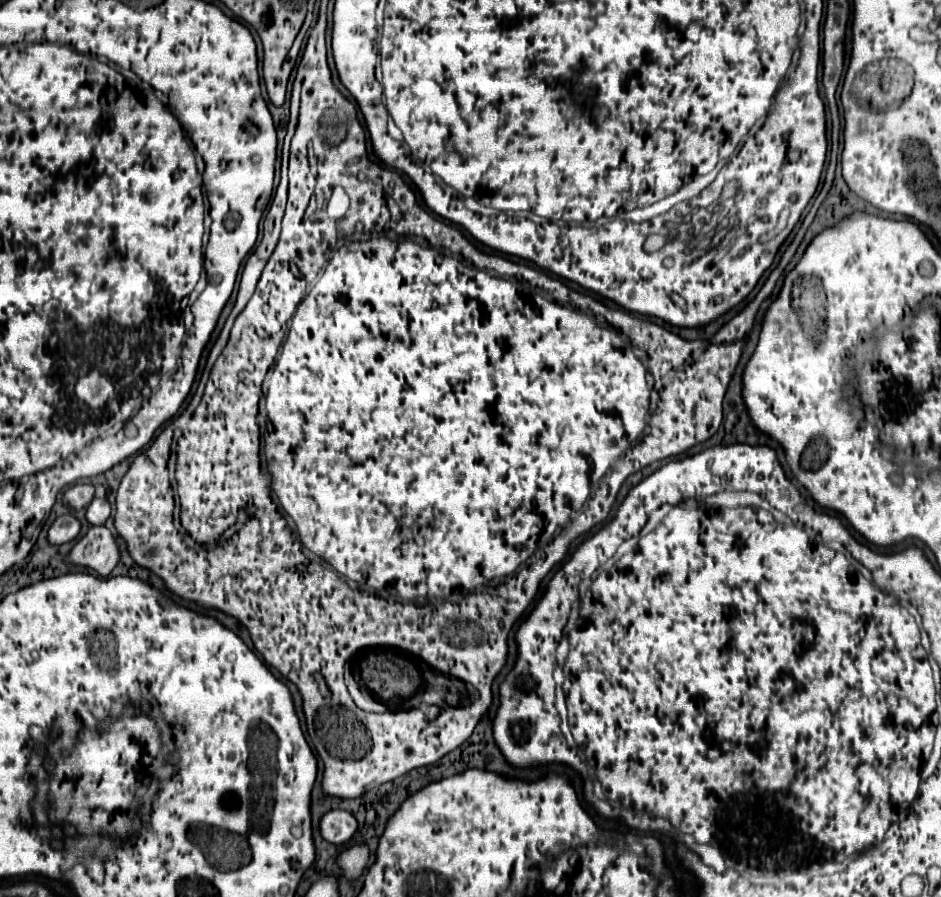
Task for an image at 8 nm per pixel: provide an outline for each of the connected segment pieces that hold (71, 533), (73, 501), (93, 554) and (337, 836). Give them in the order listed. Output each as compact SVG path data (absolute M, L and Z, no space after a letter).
M72 514L58 516L48 530L50 544L66 544L72 542L80 534L80 522Z
M76 484L72 488L68 488L64 492L64 504L74 508L74 510L80 510L80 508L86 508L94 498L94 486L92 484Z
M92 526L70 550L70 562L96 570L98 576L108 576L120 562L120 548L106 526Z
M330 810L320 820L320 832L324 840L332 844L344 844L348 842L358 828L356 818L348 810Z

